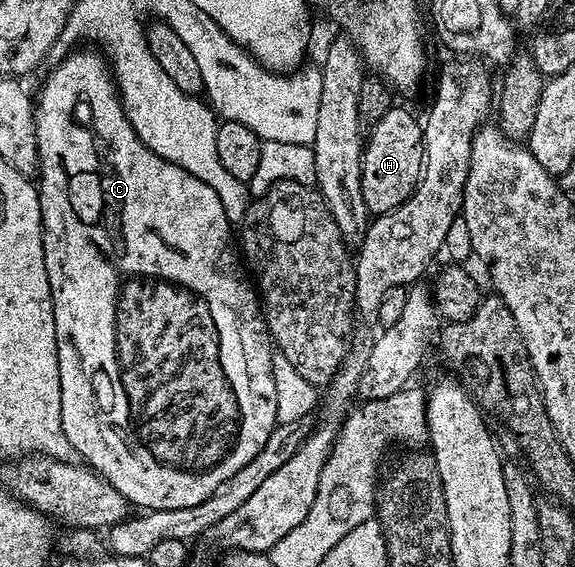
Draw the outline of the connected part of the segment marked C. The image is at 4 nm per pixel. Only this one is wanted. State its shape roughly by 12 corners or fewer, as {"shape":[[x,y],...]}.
{"shape":[[36,95],[62,428],[146,511],[278,423],[220,197]]}

